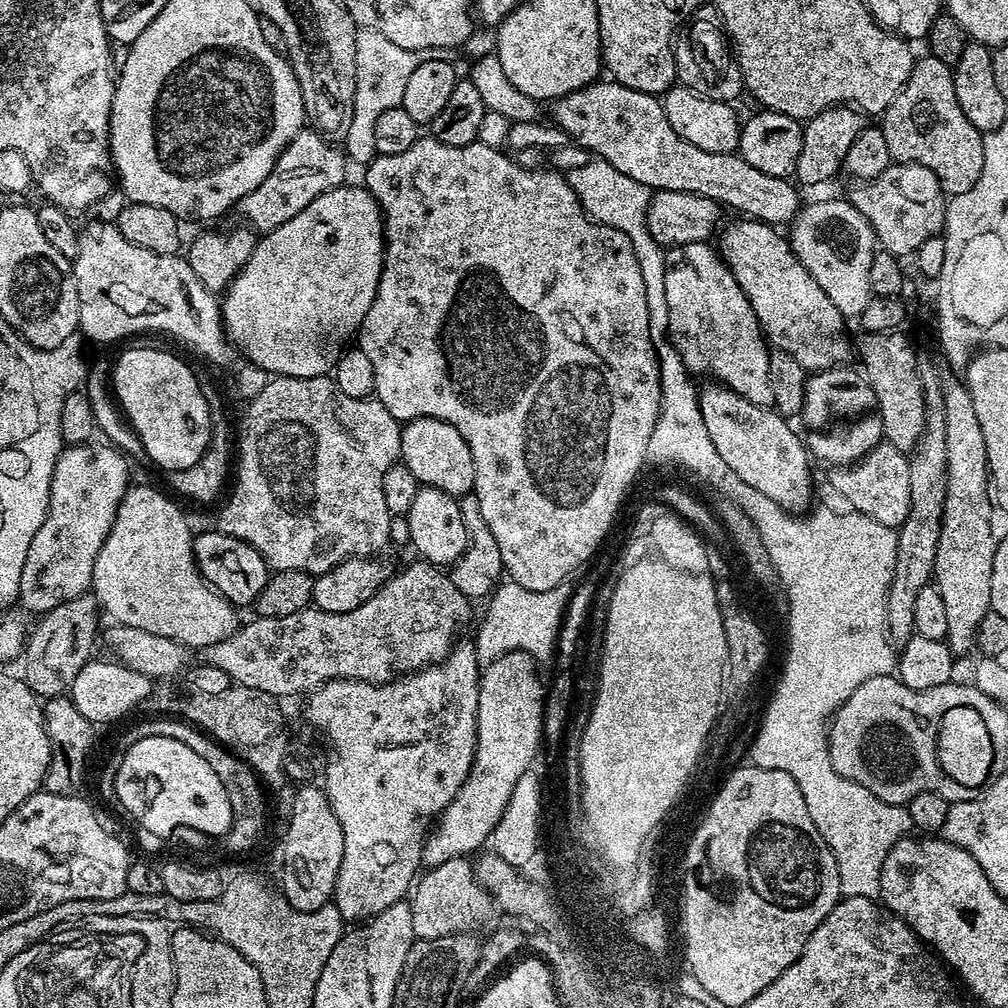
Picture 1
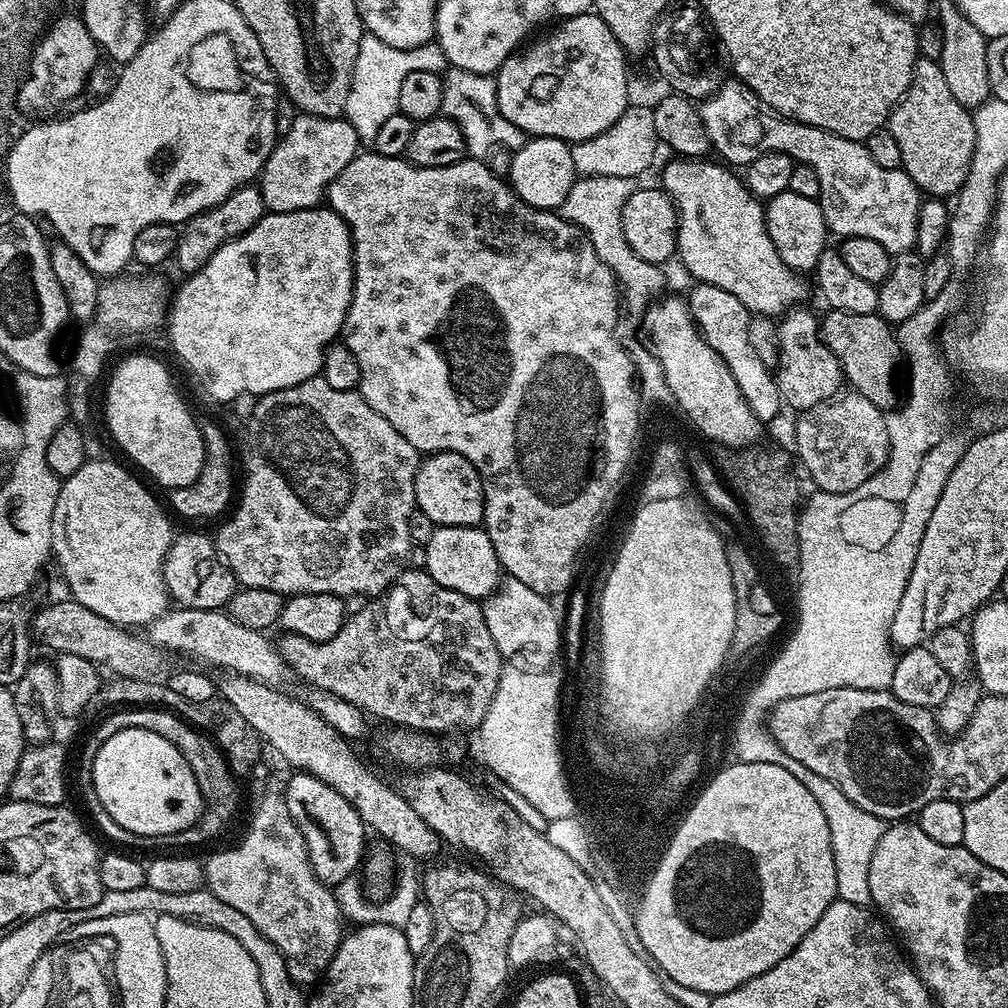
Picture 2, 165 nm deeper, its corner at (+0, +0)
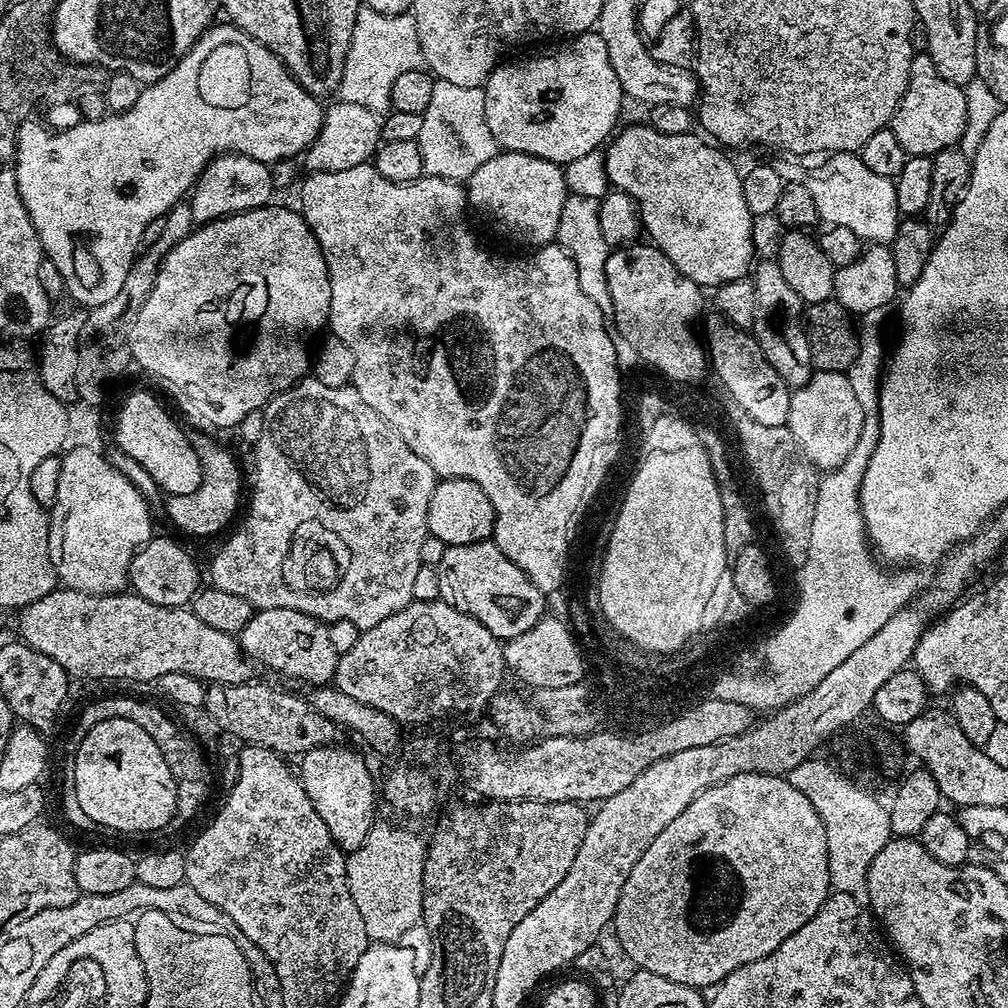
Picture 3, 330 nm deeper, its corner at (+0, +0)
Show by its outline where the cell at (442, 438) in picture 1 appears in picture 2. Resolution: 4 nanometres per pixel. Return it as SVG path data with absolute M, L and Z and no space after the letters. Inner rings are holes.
M433 452L420 461L414 482L417 509L437 526L477 527L484 518L484 484L478 470L462 454Z

